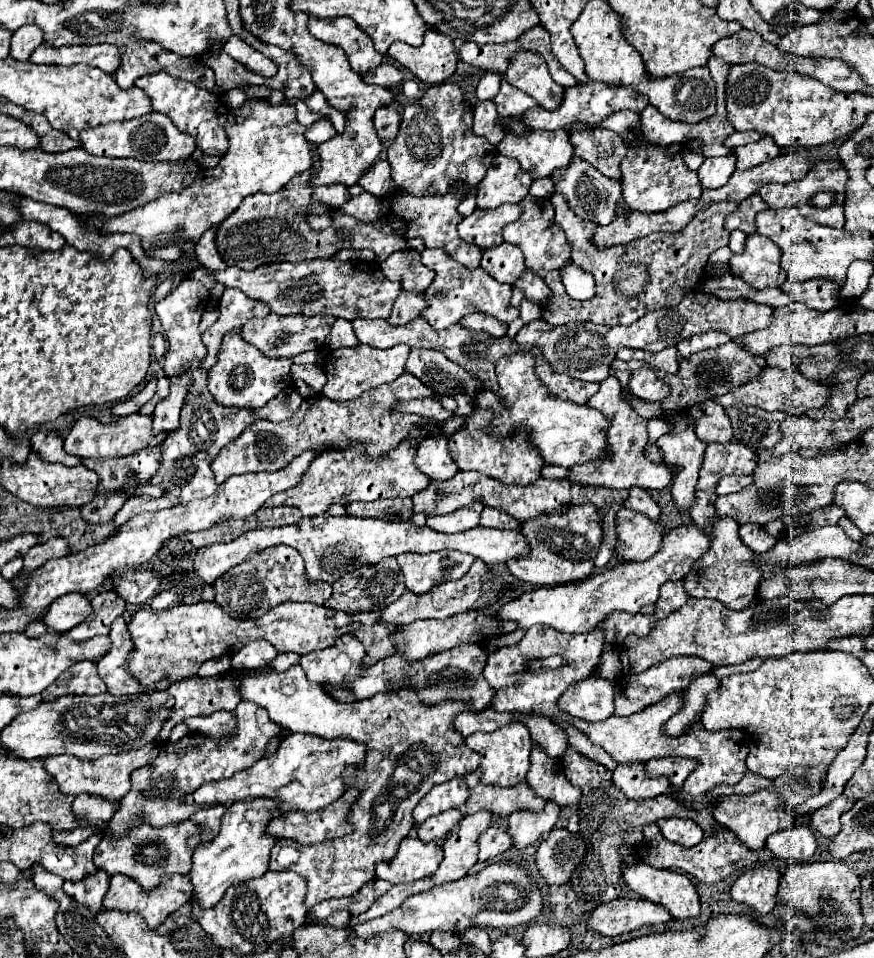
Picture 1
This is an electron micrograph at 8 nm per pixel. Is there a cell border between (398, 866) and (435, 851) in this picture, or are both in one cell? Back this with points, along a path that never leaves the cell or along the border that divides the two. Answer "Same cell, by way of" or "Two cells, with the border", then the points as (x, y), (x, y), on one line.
Same cell, by way of (417, 860)

